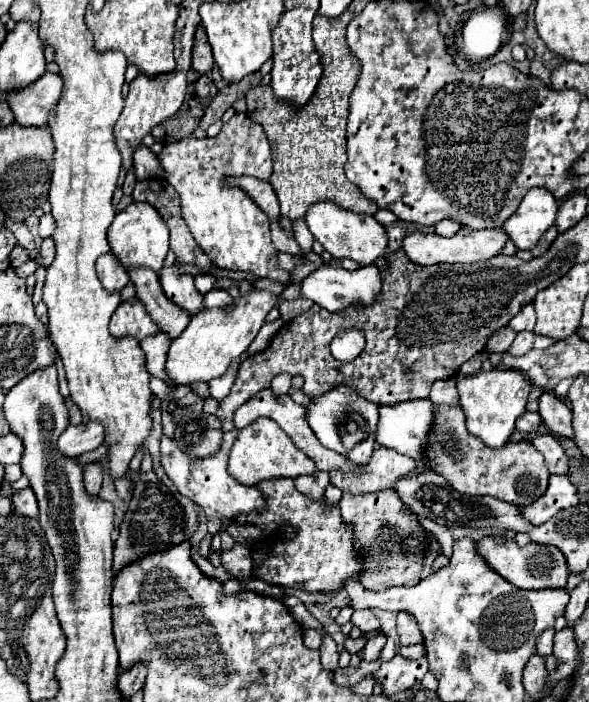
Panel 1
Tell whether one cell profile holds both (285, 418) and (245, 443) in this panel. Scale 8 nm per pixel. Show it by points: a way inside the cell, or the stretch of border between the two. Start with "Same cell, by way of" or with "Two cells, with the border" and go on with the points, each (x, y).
Two cells, with the border (239, 429), (249, 426), (258, 418), (271, 418), (295, 442), (295, 445), (314, 461), (317, 469)

